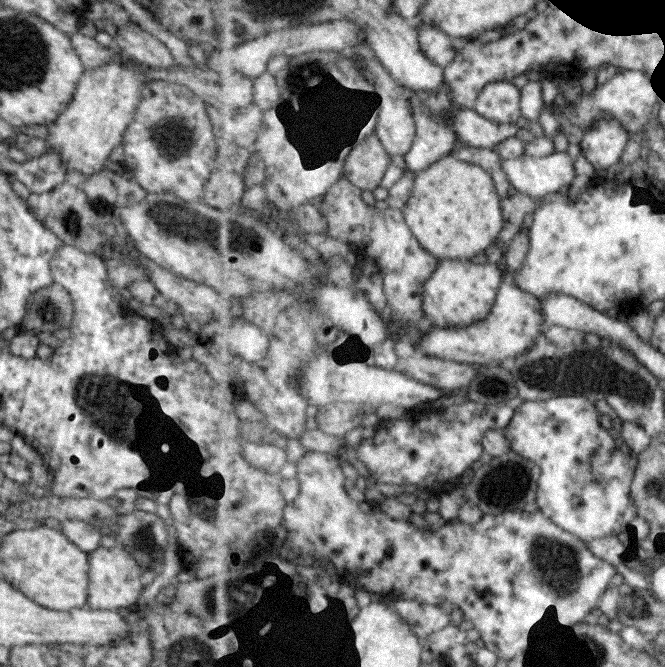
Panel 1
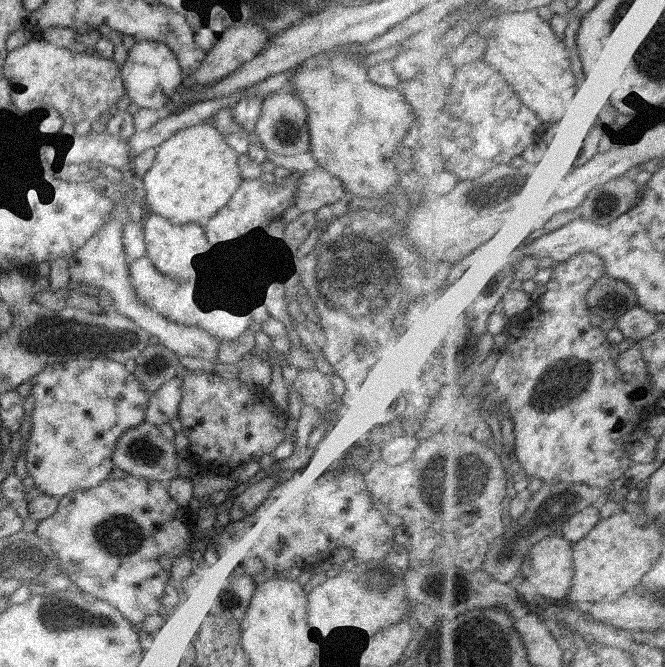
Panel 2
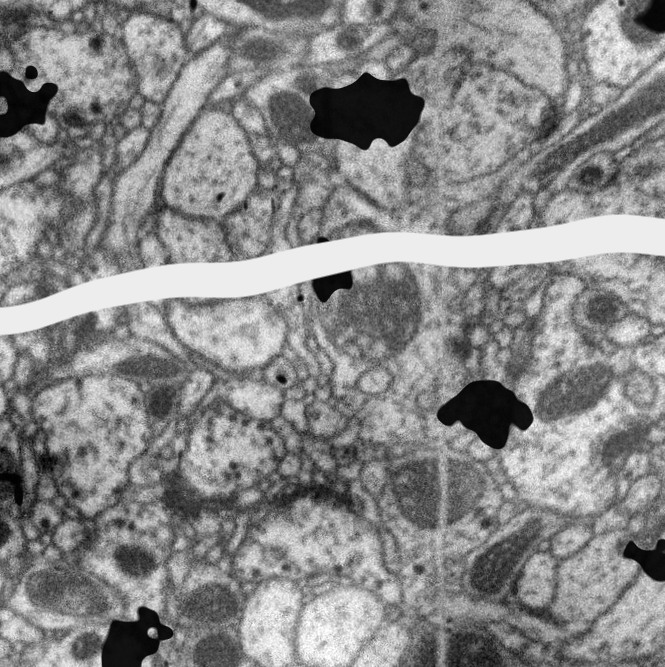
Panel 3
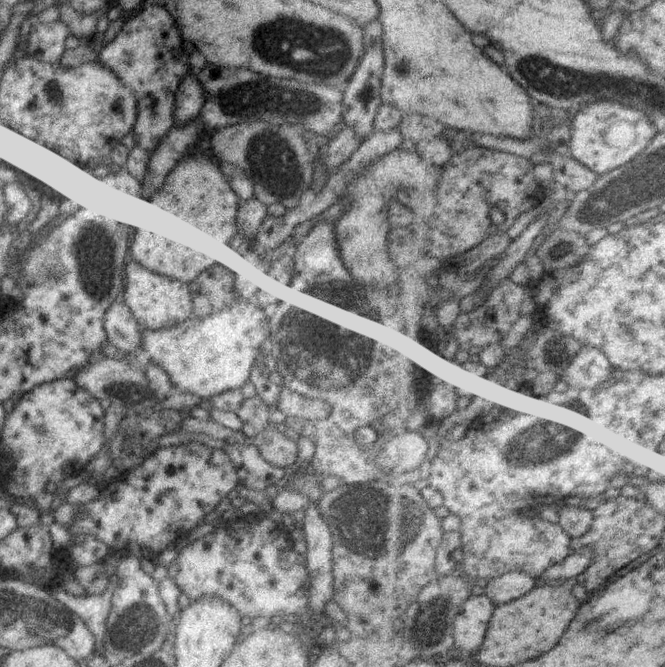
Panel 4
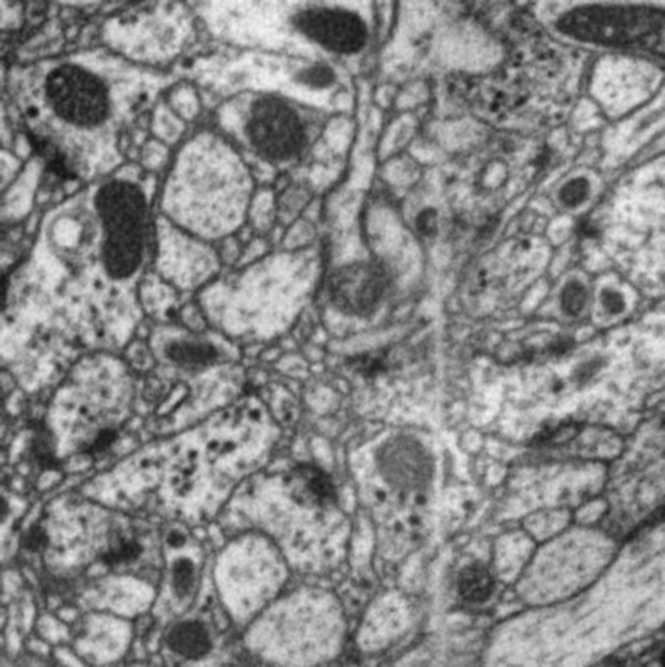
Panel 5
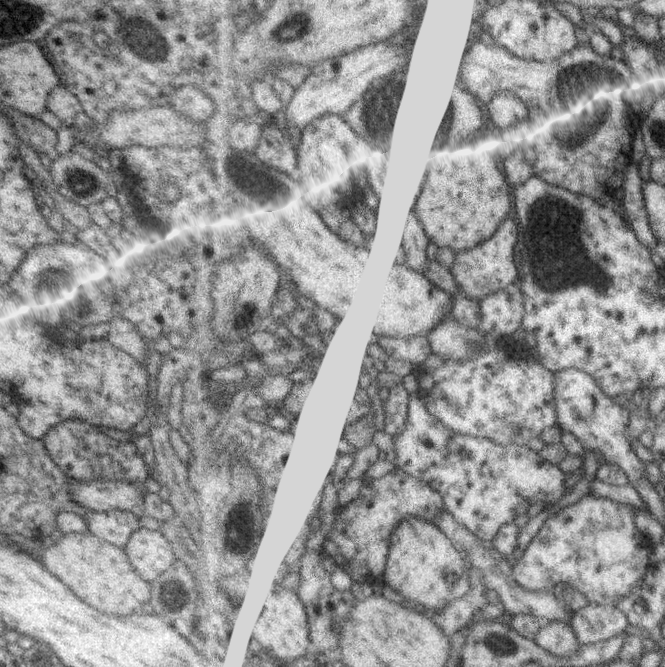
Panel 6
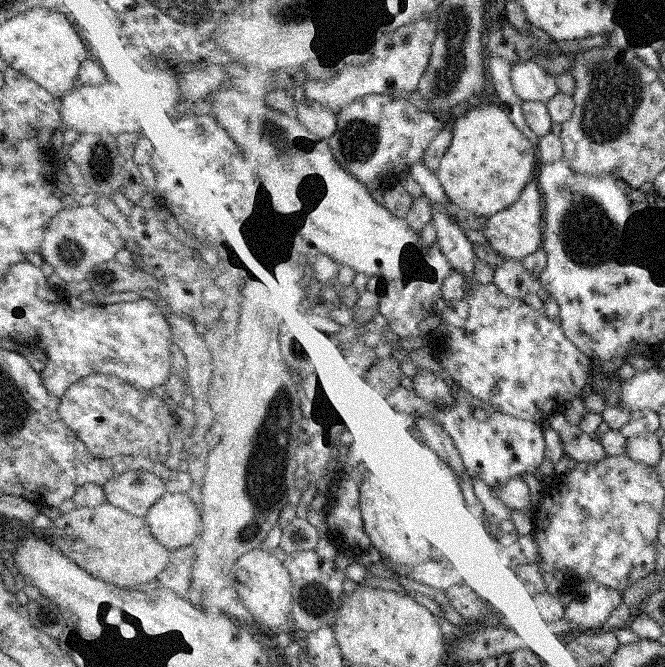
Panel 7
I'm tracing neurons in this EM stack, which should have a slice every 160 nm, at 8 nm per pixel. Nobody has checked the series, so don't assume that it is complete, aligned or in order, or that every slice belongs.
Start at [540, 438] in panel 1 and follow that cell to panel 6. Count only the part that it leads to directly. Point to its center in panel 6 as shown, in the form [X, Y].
[600, 425]

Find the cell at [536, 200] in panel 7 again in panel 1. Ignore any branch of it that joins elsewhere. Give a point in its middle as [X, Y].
[459, 293]

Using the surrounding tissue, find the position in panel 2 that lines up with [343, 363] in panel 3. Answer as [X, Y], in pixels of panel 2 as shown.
[327, 329]

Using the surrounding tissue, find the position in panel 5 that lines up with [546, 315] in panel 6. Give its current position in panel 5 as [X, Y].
[122, 308]

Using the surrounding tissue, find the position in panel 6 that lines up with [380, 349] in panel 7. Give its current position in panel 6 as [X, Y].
[365, 395]

